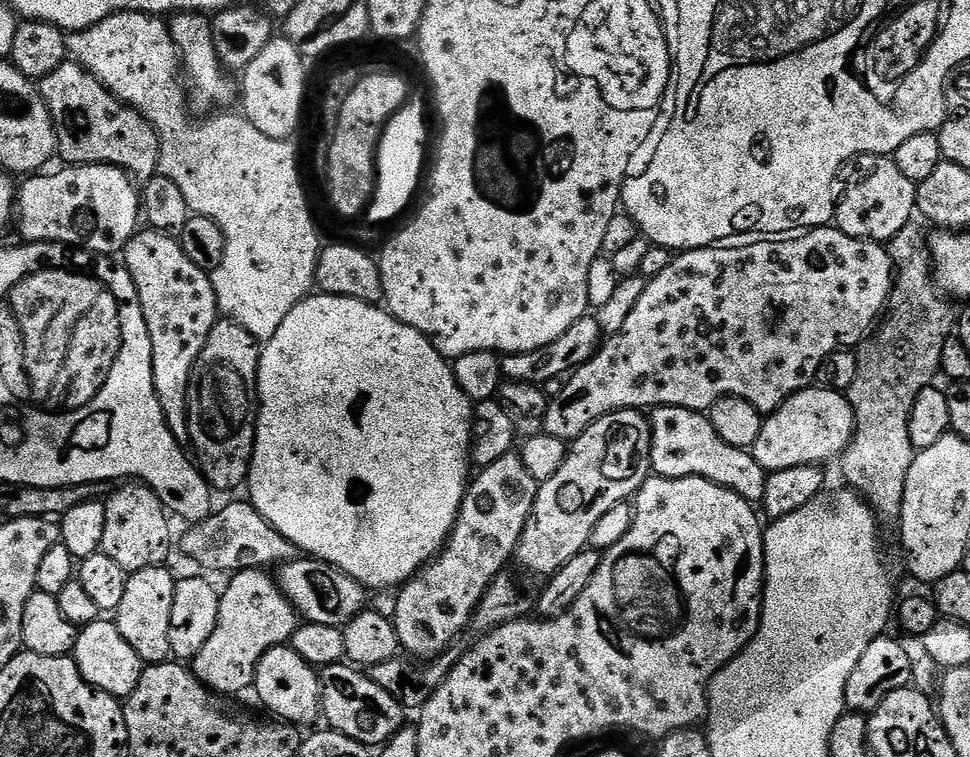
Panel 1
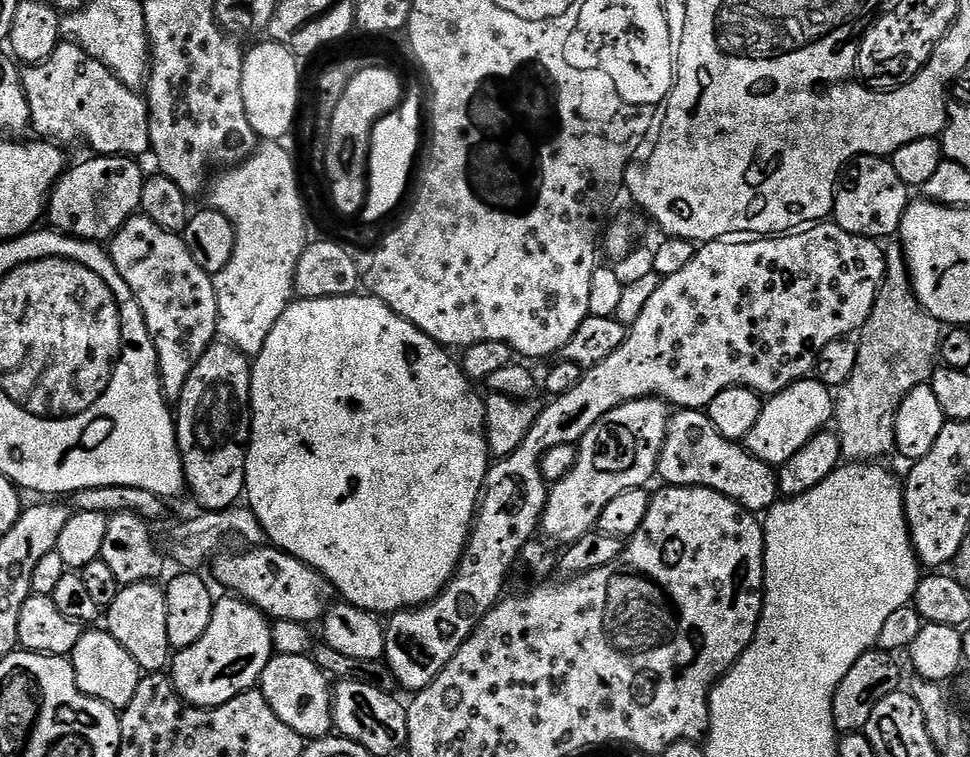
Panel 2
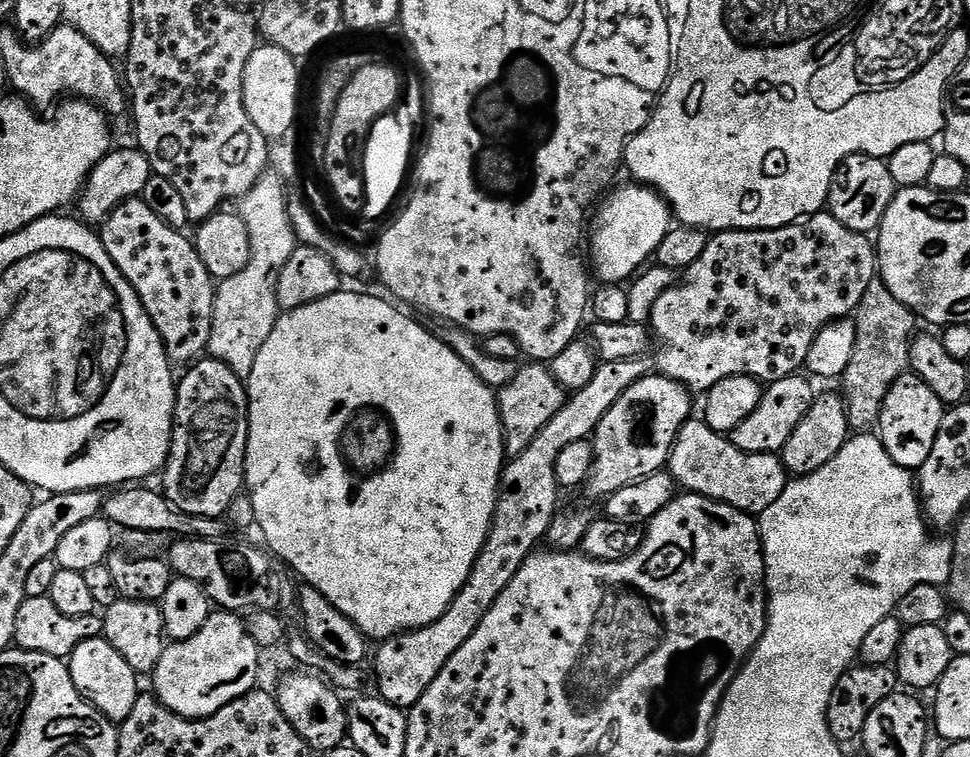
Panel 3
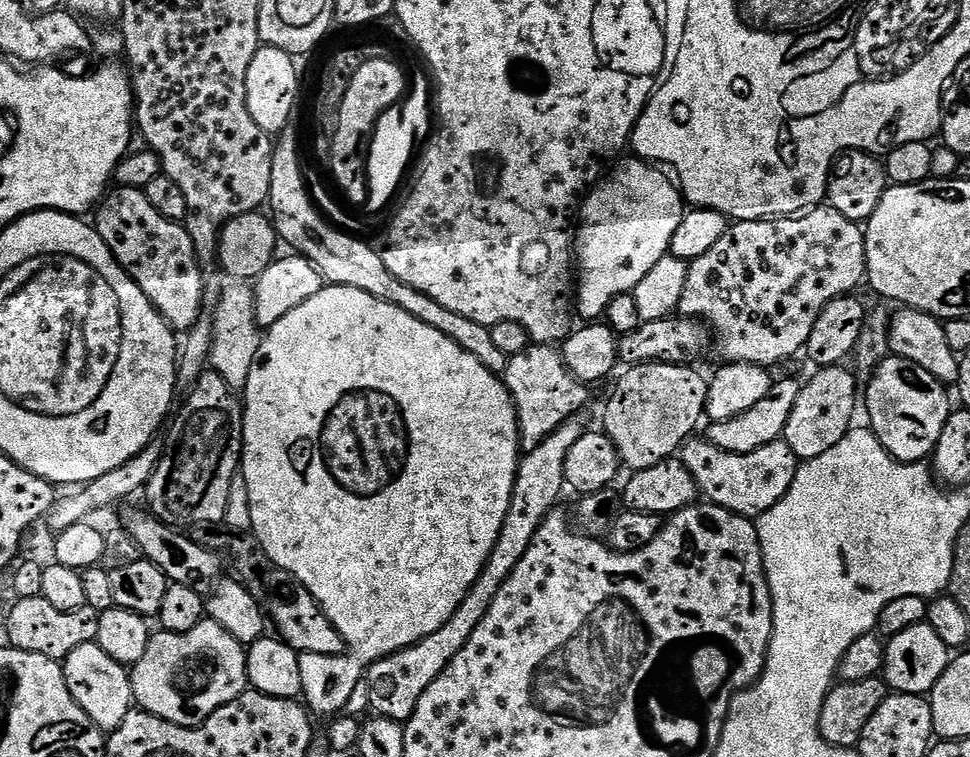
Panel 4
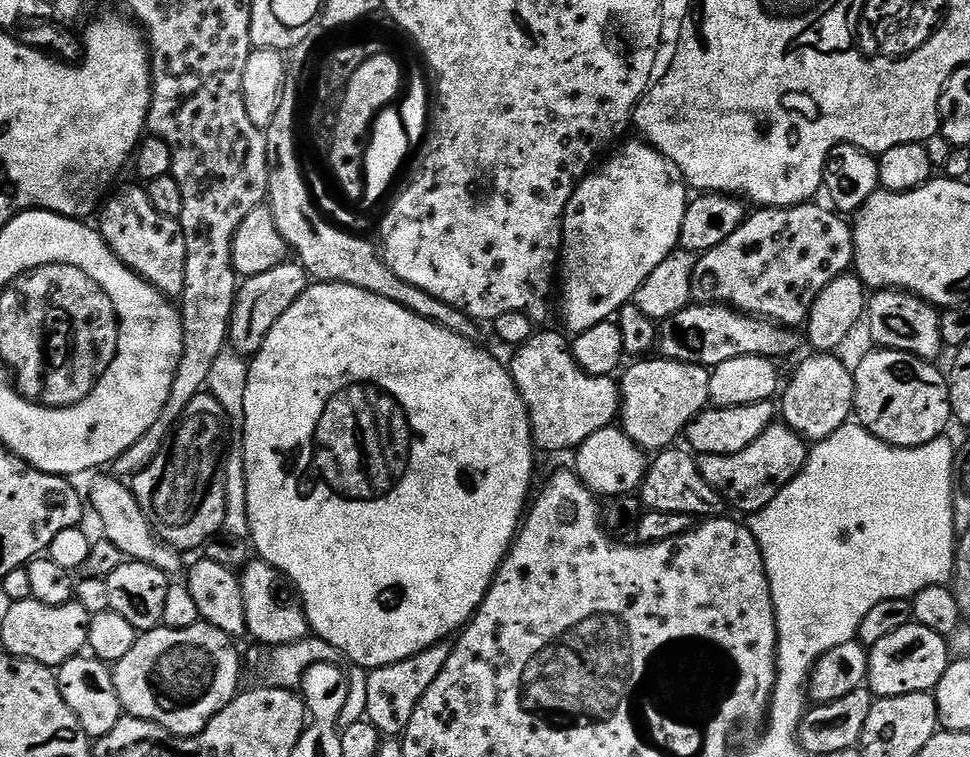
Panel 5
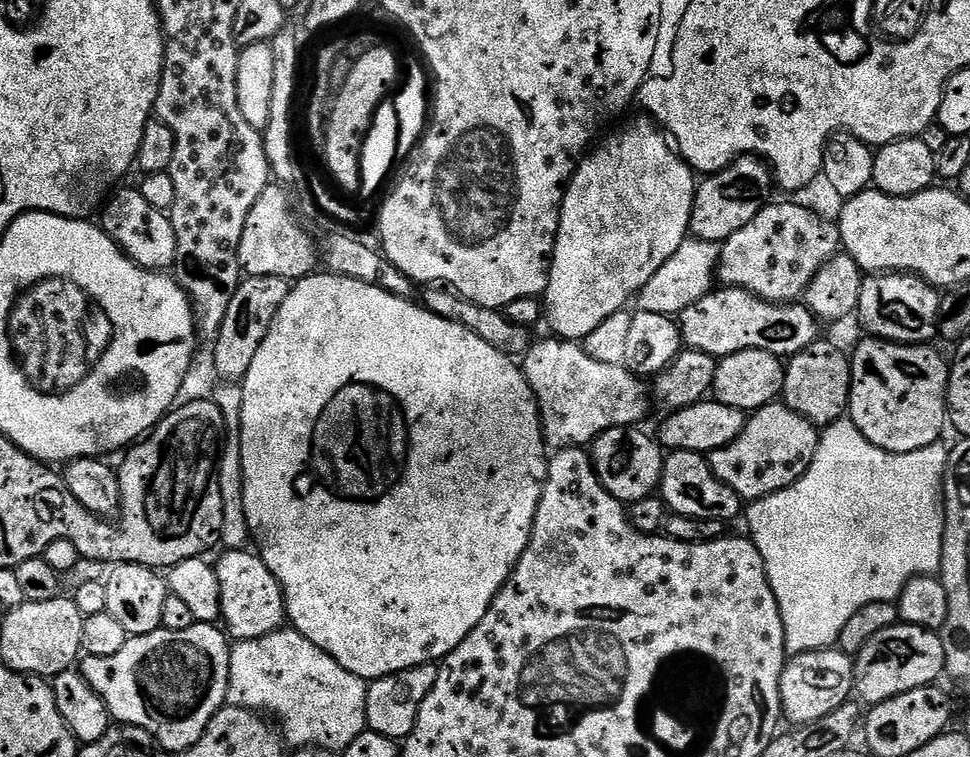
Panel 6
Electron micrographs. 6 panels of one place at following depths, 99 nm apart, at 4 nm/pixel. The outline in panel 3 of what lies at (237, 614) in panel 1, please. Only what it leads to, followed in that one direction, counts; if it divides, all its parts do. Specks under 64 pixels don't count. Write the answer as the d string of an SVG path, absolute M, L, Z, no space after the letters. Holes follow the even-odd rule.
M227 610L209 611L206 626L194 634L194 638L177 640L169 643L164 649L162 658L158 658L158 666L150 673L150 680L156 689L154 695L174 714L185 716L188 720L205 720L213 716L222 706L242 698L257 687L256 679L260 676L260 656L262 649L248 633L248 625L235 612Z

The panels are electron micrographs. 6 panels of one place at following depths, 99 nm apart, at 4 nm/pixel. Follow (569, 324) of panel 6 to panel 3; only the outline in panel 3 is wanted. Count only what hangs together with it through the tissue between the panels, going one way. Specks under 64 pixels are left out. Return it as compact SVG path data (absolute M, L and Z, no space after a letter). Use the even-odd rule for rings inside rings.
M639 182L618 188L603 197L590 224L590 268L600 284L623 285L631 281L655 257L662 238L674 224L667 200L656 189Z

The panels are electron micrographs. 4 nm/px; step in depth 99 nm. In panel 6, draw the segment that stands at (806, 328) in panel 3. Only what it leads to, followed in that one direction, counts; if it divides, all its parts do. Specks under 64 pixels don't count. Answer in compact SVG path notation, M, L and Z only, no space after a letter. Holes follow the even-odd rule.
M769 203L761 209L760 213L742 226L738 234L723 241L720 250L720 261L716 267L716 274L721 285L729 288L744 288L755 296L761 296L763 300L769 300L775 304L790 304L799 301L804 291L810 286L814 274L826 266L841 251L840 229L835 223L823 220L816 212L803 208L800 204L775 204Z

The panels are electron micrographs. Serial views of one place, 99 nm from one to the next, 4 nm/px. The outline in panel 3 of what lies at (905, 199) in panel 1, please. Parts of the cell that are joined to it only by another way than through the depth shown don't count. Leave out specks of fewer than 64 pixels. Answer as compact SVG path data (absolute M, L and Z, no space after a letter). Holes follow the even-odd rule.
M847 156L832 176L826 208L834 218L838 218L838 222L842 222L842 226L855 232L872 234L879 229L897 191L894 178L890 178L887 159L879 156Z

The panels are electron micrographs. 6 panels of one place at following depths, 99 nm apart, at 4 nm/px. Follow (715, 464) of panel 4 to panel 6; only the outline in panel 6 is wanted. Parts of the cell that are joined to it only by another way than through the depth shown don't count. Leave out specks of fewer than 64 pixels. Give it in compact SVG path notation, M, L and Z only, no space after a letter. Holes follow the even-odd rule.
M773 402L757 408L745 419L742 434L734 442L707 453L708 465L730 490L739 494L741 501L761 500L806 474L810 462L814 462L819 441L817 425L790 410L787 404Z

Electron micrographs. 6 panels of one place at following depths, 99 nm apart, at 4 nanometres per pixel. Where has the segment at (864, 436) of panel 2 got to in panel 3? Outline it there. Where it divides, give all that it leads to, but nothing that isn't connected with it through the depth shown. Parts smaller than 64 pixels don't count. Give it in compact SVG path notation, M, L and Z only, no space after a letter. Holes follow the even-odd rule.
M877 278L866 286L866 294L862 294L862 302L858 302L854 319L854 354L842 377L842 395L848 411L849 429L872 430L880 423L882 402L886 402L890 386L894 386L896 379L909 371L908 359L912 341L918 332L918 317L905 304L898 302L883 280Z

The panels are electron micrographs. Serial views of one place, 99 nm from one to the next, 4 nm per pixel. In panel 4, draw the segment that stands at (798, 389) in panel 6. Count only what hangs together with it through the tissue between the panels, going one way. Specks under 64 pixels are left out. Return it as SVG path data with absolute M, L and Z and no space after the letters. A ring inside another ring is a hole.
M844 366L820 368L808 381L803 381L798 402L794 402L794 410L790 410L782 437L784 443L794 450L797 461L803 462L818 458L818 454L826 454L826 450L838 446L838 442L842 442L844 435L853 427L856 404L858 408L857 373L847 372L846 369Z

